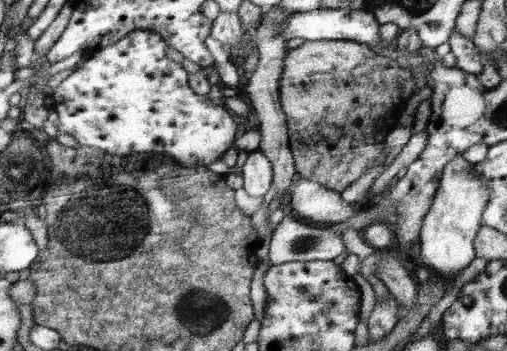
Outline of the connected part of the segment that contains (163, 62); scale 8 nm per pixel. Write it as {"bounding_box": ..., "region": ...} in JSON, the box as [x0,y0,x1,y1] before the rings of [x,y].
{"bounding_box":[50,30,236,166],"region":[[[134,30],[118,42],[89,54],[86,63],[73,71],[50,96],[58,113],[55,126],[82,146],[91,146],[116,156],[160,152],[172,156],[180,166],[204,166],[221,160],[234,144],[236,122],[224,105],[216,105],[209,96],[200,96],[188,85],[189,73],[166,56],[167,42],[152,30]]]}

